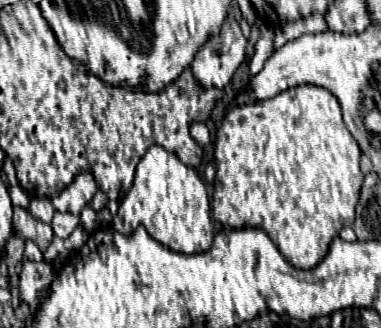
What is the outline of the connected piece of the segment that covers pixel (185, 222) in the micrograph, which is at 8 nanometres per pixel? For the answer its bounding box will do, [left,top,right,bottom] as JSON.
[112,146,213,254]

